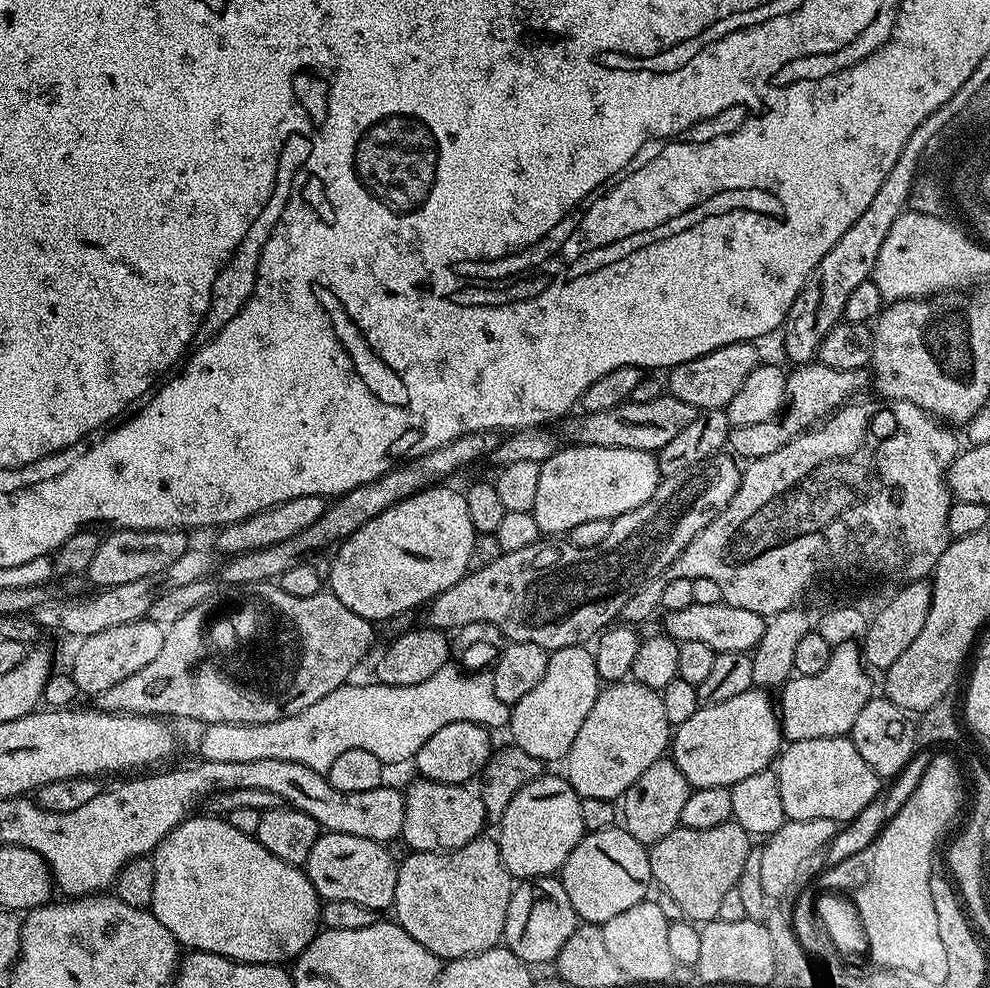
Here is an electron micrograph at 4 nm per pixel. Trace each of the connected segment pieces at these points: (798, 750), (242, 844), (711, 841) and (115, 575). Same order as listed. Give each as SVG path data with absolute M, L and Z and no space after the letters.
M831 736L830 738L806 738L793 740L783 745L774 764L778 778L778 790L782 794L782 810L790 820L809 820L810 818L830 818L837 822L852 821L855 816L882 791L881 777L862 759L862 754L848 736Z
M203 814L204 816L189 815L187 820L182 821L166 838L156 847L155 852L151 853L152 869L154 870L154 894L150 911L174 934L176 943L188 950L198 952L216 952L219 956L224 956L227 960L241 960L243 964L278 964L287 965L295 961L297 956L310 946L310 942L316 937L317 932L321 931L320 923L320 905L322 897L314 890L310 882L307 871L303 867L282 862L282 858L274 858L266 846L257 842L255 836L242 834L242 830L234 830L234 826L228 824L227 819L217 818L212 814Z
M734 822L706 830L681 826L648 848L652 880L663 895L678 902L678 910L685 918L693 922L715 920L722 898L735 888L742 866L746 866L746 858L753 850L753 837Z
M121 528L119 530L109 531L109 536L106 535L101 539L98 546L98 554L94 554L94 562L90 562L88 571L86 573L86 580L89 580L93 585L93 589L99 590L101 588L109 588L110 586L123 586L126 582L135 582L138 578L150 578L150 574L158 574L162 570L166 570L166 566L171 566L178 558L182 558L182 554L186 554L190 547L190 541L188 541L189 533L184 530L177 530L171 528L170 530L134 530L133 528Z

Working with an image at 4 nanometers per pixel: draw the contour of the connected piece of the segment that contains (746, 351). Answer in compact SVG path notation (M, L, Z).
M752 342L722 346L702 358L667 369L666 392L674 398L682 398L682 402L690 402L690 406L698 410L723 410L759 363L761 361Z

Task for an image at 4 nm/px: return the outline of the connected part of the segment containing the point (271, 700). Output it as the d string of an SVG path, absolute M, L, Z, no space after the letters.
M261 582L259 584L246 584L233 587L223 596L217 594L211 600L194 606L194 610L182 614L178 622L174 622L166 629L162 650L158 658L153 658L148 665L142 666L130 678L122 678L118 686L110 686L102 695L95 697L94 704L101 712L125 712L131 716L159 716L161 718L173 718L177 716L180 720L201 720L201 725L209 724L261 724L262 722L278 722L282 718L290 718L306 706L314 706L318 698L326 698L334 690L338 690L346 683L349 683L352 671L360 664L360 659L372 648L373 621L354 614L354 610L346 610L342 602L331 590L321 590L310 598L294 598L294 594L286 594L286 590L280 588L276 582Z

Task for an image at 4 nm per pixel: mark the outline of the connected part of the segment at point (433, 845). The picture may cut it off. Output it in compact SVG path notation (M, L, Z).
M423 778L413 779L409 788L403 789L404 793L404 821L400 835L408 843L409 849L414 852L453 852L466 842L476 840L485 831L484 824L488 820L486 810L482 806L482 798L475 787L463 784L443 784Z

